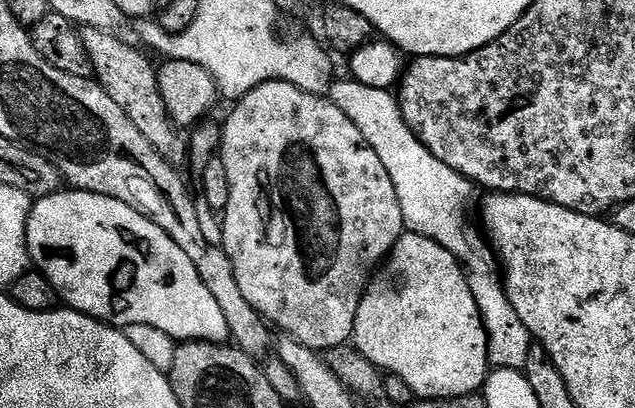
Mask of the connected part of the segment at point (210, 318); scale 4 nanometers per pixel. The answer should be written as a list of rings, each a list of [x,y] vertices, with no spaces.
[[[60,189],[54,195],[34,200],[27,218],[27,252],[31,255],[34,270],[41,272],[49,281],[49,285],[53,285],[53,289],[57,289],[60,300],[70,310],[88,315],[99,323],[109,323],[112,327],[120,329],[125,329],[129,325],[150,325],[152,329],[161,329],[161,333],[169,333],[169,337],[173,337],[176,341],[225,343],[231,339],[229,325],[221,313],[221,308],[217,305],[217,300],[214,299],[213,293],[209,293],[208,287],[201,281],[201,273],[197,273],[193,261],[189,261],[189,256],[178,247],[177,241],[173,241],[173,237],[169,237],[169,233],[165,233],[165,229],[153,225],[153,221],[149,221],[141,213],[137,213],[137,209],[129,209],[129,205],[125,205],[113,197],[105,197],[88,191]]]

